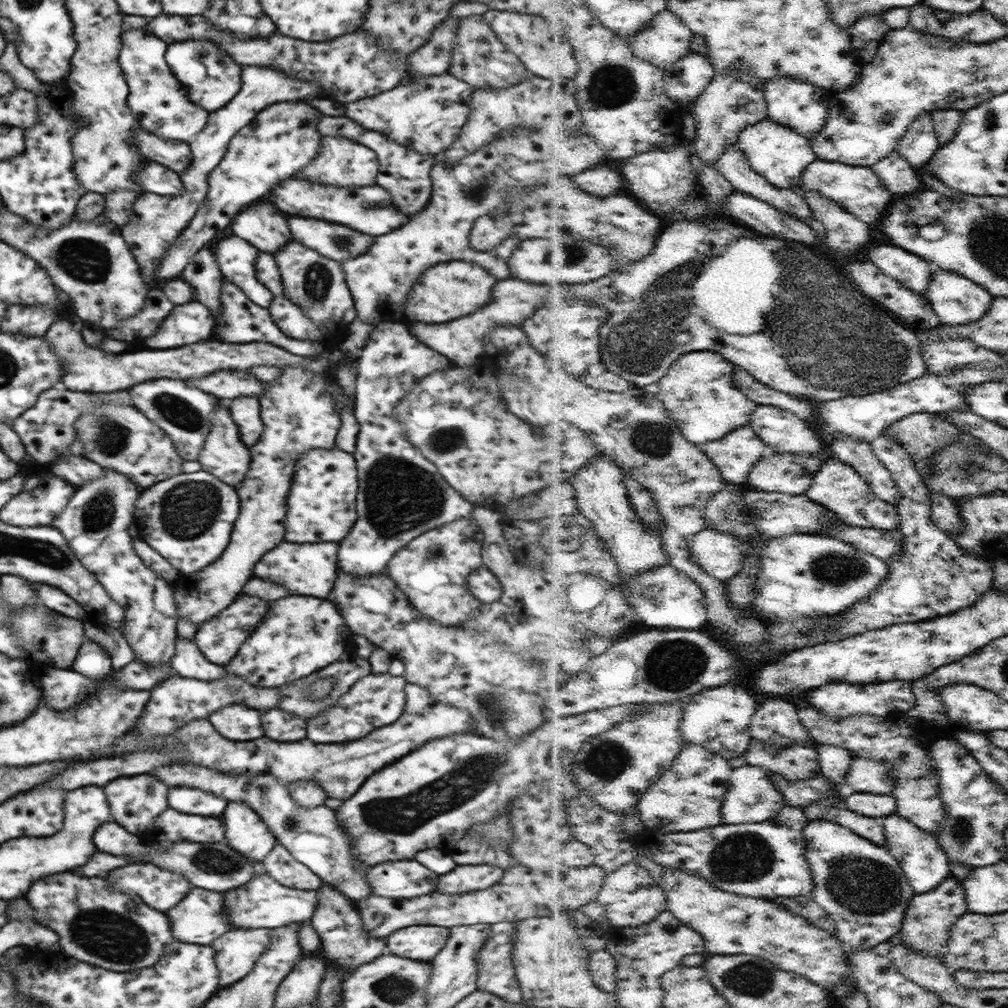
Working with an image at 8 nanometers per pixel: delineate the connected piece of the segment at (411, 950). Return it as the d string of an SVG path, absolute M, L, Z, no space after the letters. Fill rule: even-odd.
M407 926L388 936L386 944L397 957L431 961L443 949L449 934L450 929L443 926Z

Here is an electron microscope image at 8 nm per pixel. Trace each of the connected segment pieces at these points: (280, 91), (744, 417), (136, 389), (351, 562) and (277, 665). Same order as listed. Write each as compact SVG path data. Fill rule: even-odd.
M248 65L241 69L241 89L238 94L226 106L210 112L207 125L189 143L192 162L186 171L180 173L183 193L166 197L142 192L130 210L130 215L133 217L129 218L129 221L121 228L120 233L134 255L142 279L146 283L156 279L156 270L160 266L160 261L182 231L189 226L190 221L194 219L194 215L206 198L209 187L208 178L212 170L224 159L234 135L250 124L250 121L253 121L254 117L267 106L288 101L306 102L318 96L326 96L322 92L325 90L320 90L320 87L314 83L286 76L274 67Z
M698 350L685 354L678 362L675 362L668 376L659 382L661 391L657 395L662 399L662 402L665 402L666 408L674 421L678 423L678 427L682 428L686 438L696 442L702 449L705 449L709 442L728 436L733 430L751 425L754 413L757 412L759 402L750 398L737 385L737 370L738 364L726 358L726 355L716 351Z
M159 378L138 383L127 389L134 406L158 425L174 443L183 460L197 460L206 435L212 428L212 413L224 400L206 391L189 387L183 380Z
M382 321L376 324L368 335L366 344L357 358L357 379L355 380L354 417L360 432L357 434L356 450L353 457L357 466L359 480L356 499L357 521L350 532L339 543L338 568L354 577L370 577L386 572L390 559L403 549L413 538L433 528L469 518L473 521L473 508L459 492L444 480L436 465L430 462L405 435L405 428L394 418L395 406L406 396L408 390L421 378L442 371L448 366L449 358L422 344L409 333L409 324Z
M290 595L270 602L266 618L258 622L232 662L224 667L227 672L233 671L250 685L272 688L304 678L320 668L326 668L328 664L338 662L346 655L346 648L352 643L353 636L338 608L328 598Z

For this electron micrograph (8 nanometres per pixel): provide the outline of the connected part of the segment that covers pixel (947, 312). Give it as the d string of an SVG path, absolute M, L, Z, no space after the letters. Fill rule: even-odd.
M936 266L929 297L934 310L937 310L937 313L941 315L943 324L964 325L985 318L994 304L995 296L973 279L957 274L953 270Z

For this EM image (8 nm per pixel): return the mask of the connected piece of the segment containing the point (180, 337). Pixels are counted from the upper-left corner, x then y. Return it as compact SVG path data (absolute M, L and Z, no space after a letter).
M196 300L184 306L176 306L170 316L164 318L152 338L146 338L148 348L180 348L186 344L215 338L216 320L209 308Z

